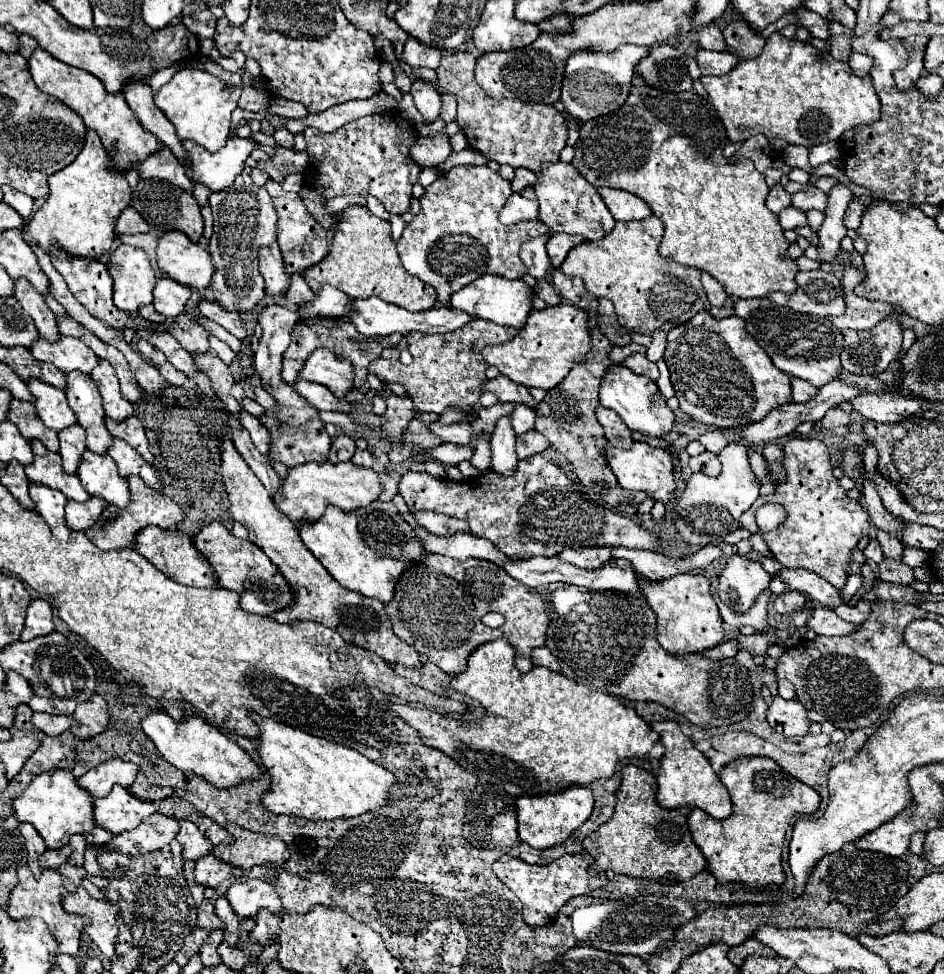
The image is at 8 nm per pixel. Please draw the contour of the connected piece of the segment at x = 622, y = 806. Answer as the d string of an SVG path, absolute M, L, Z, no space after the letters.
M624 766L622 786L616 792L616 810L608 824L584 838L586 852L596 858L601 870L614 870L630 878L660 880L668 884L686 882L706 868L706 858L696 848L688 830L688 814L692 808L664 810L656 802L656 778L638 768Z

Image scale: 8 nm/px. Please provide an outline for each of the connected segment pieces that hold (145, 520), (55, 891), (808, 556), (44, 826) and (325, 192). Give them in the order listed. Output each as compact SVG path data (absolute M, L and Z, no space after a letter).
M130 476L128 484L130 484L130 492L132 492L130 504L126 508L106 506L104 512L102 512L102 516L100 516L100 520L90 530L84 532L86 538L92 544L96 544L100 550L132 548L134 546L134 538L136 538L136 534L142 528L146 528L146 526L158 526L158 528L164 528L164 530L176 530L178 524L184 520L182 508L176 502L172 502L168 496L164 496L162 492L156 492L156 490L148 488L142 478Z
M22 866L18 870L18 878L20 882L16 884L16 888L10 894L10 906L6 908L6 912L10 914L12 920L22 920L22 918L36 918L40 916L50 932L56 936L58 940L58 952L70 954L70 956L78 956L78 946L80 946L80 934L86 928L86 924L90 924L84 916L78 914L68 914L62 908L62 898L64 898L64 886L62 886L62 876L56 870L44 870L40 880L36 880L30 872L28 866Z
M792 438L784 444L784 468L788 480L774 488L772 496L758 498L748 514L742 514L740 526L758 534L756 510L768 502L782 504L786 510L784 532L760 532L774 554L774 558L786 568L806 568L826 578L836 590L842 590L848 578L848 564L858 540L868 536L868 514L856 500L848 500L846 490L840 488L832 474L830 454L824 442Z
M56 770L36 776L36 780L32 780L24 794L12 802L12 810L20 822L30 822L38 830L48 848L58 850L64 844L68 844L68 838L72 834L82 834L94 828L92 804L92 796L88 796L88 792L82 792L82 788L76 784L76 778L70 772Z
M400 112L370 114L348 122L346 126L330 134L324 134L316 128L306 128L304 140L308 166L314 168L312 174L316 174L316 178L308 180L310 190L300 190L298 194L308 212L312 212L312 216L324 230L334 228L338 222L338 214L324 208L324 202L336 196L374 196L390 214L398 216L410 210L412 186L418 182L422 166L414 164L410 158L410 146L418 140L418 134Z

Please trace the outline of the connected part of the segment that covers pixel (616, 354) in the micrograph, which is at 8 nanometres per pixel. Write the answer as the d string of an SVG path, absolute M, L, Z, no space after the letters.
M630 343L624 347L613 346L610 352L610 359L616 363L622 363L627 357L634 353L646 353L646 347L636 343Z

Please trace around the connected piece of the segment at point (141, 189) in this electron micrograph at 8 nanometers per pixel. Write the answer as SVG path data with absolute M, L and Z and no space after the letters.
M140 180L136 186L136 192L134 192L134 208L144 216L144 220L148 224L152 224L152 230L158 234L170 232L170 230L180 230L192 242L200 242L200 238L202 238L204 222L202 222L200 206L198 206L196 198L192 196L192 192L186 192L178 186L172 186L162 180Z

